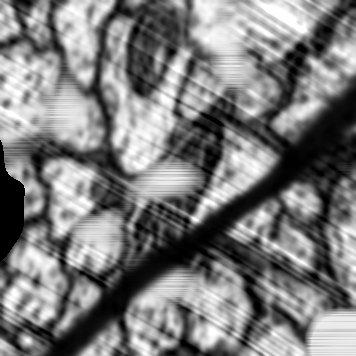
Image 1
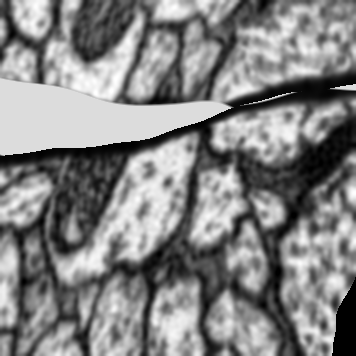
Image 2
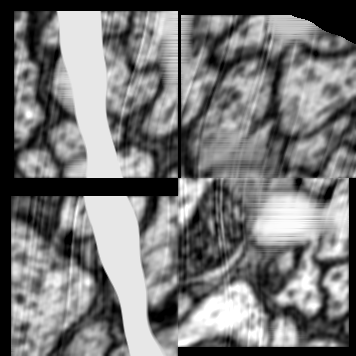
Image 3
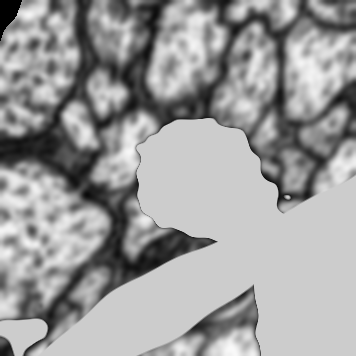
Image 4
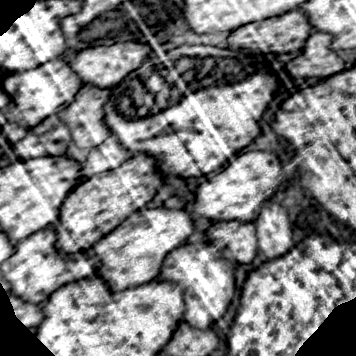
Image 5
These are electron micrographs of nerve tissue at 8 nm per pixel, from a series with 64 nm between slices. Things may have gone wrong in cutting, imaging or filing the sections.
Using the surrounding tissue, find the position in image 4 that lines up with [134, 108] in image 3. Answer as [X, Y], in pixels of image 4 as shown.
[133, 45]

